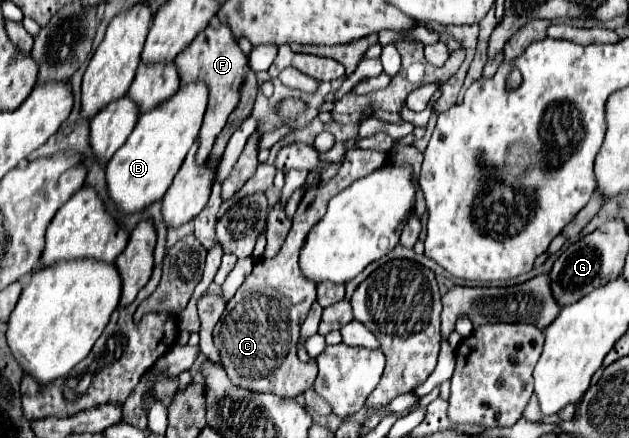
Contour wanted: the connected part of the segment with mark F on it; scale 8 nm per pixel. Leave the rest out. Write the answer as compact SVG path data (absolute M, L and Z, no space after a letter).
M220 23L218 27L208 25L202 33L198 33L198 37L188 45L188 49L184 53L180 53L176 57L176 67L180 71L182 83L190 83L190 81L204 81L210 89L210 101L208 101L208 109L206 109L206 117L200 129L200 147L196 153L196 161L204 163L210 155L210 149L218 137L218 133L224 129L228 115L236 109L238 101L240 101L240 87L244 83L246 77L246 65L248 65L248 57L242 53L242 49L238 47L234 33L230 29L230 25Z

